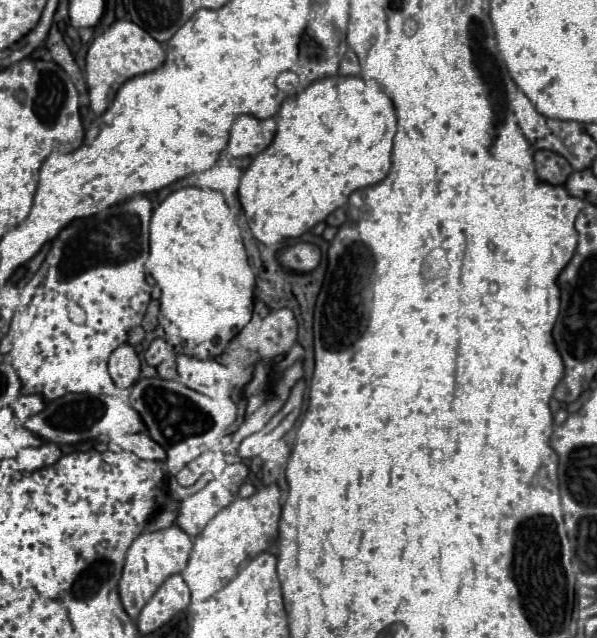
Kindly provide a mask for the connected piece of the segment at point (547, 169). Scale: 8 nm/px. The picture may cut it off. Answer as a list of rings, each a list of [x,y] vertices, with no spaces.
[[[553,150],[535,152],[535,170],[537,170],[537,178],[551,186],[565,186],[567,178],[573,172],[569,162]]]

